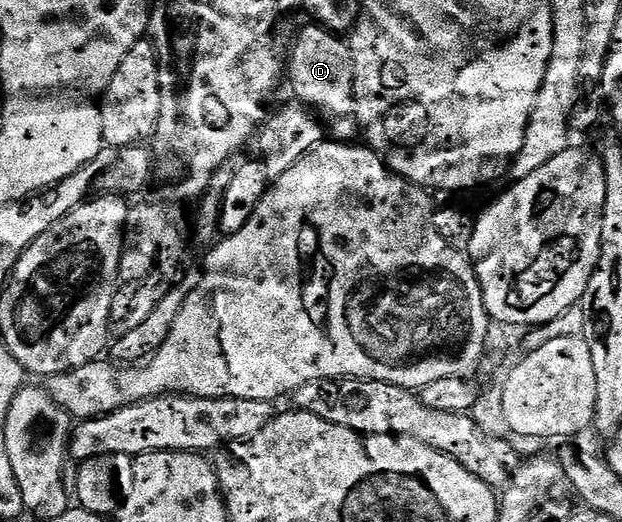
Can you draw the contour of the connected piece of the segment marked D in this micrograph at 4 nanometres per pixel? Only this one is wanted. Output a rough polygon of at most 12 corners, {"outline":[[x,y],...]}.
{"outline":[[326,27],[296,37],[294,98],[324,116],[355,110],[350,42]]}

